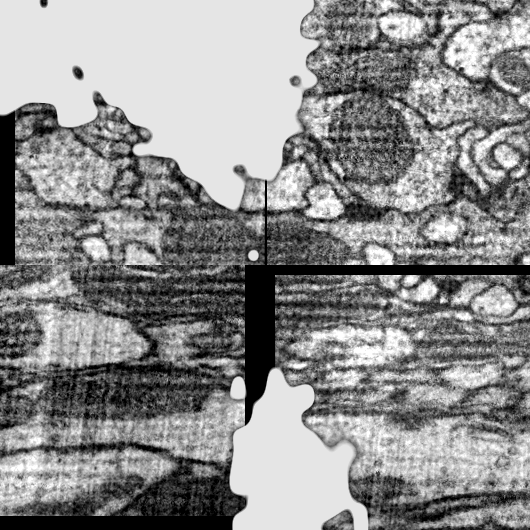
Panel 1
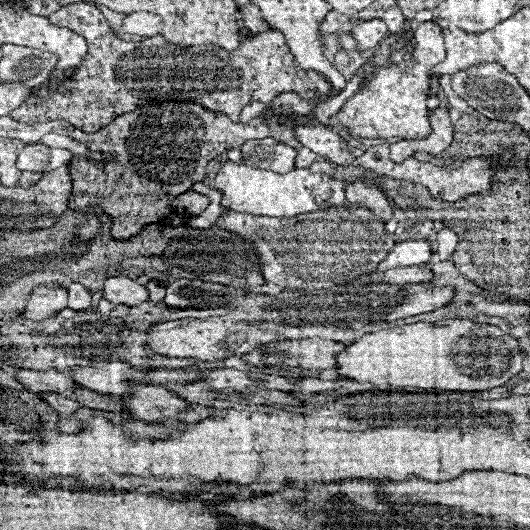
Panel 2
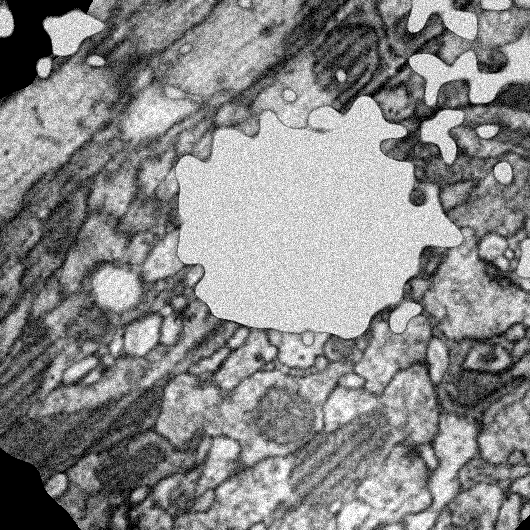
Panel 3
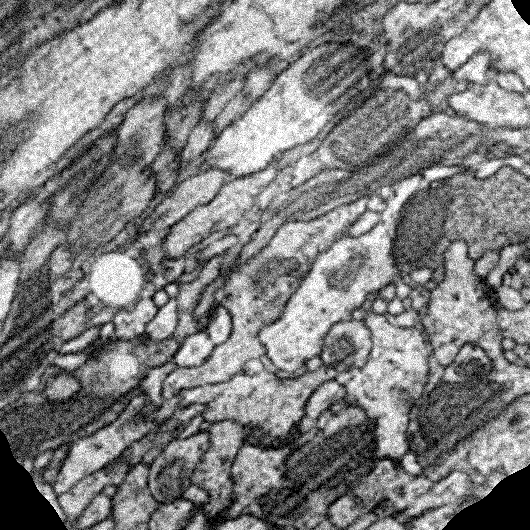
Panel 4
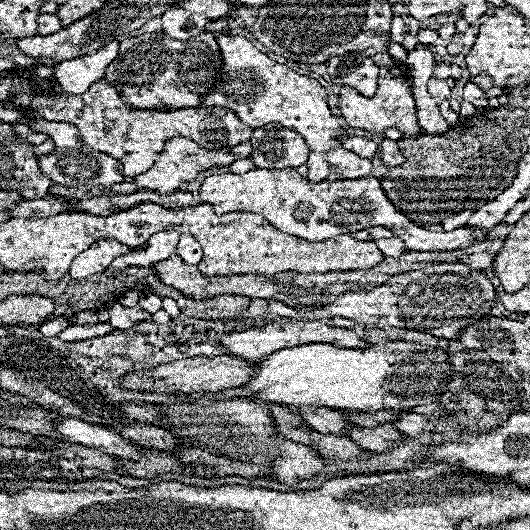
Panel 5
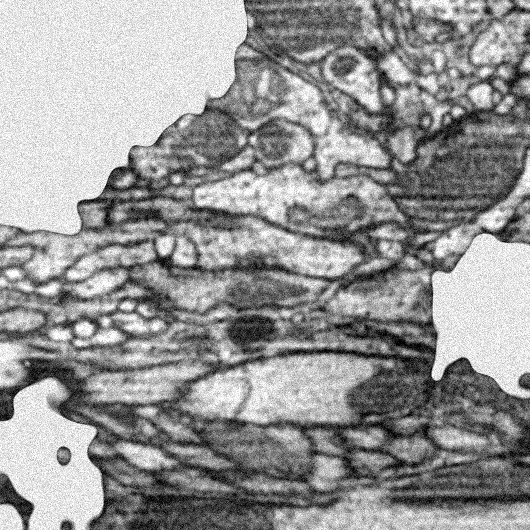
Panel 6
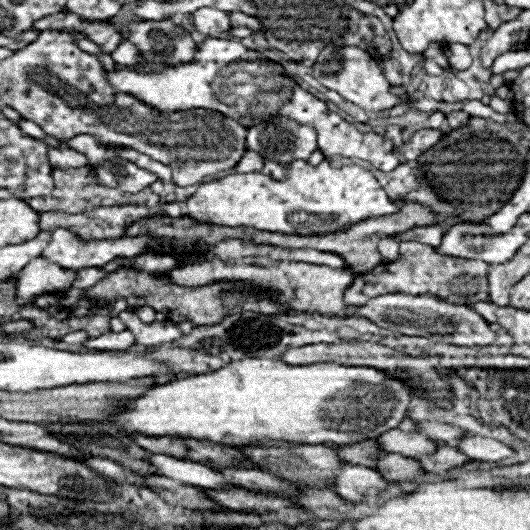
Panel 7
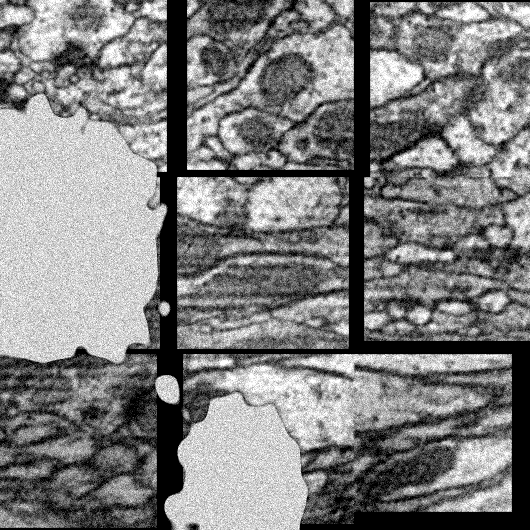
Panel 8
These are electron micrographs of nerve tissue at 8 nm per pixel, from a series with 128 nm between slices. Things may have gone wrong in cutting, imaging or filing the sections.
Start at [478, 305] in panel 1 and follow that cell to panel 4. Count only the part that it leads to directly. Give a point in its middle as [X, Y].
[86, 336]

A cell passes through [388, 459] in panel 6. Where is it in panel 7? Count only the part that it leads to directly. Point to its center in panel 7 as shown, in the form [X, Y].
[395, 468]

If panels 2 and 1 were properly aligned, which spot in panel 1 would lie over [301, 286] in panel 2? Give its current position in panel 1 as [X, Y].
[208, 271]

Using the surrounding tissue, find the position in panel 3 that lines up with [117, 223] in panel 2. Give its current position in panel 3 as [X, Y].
[188, 397]

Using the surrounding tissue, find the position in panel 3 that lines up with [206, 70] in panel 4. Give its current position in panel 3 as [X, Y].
[193, 74]

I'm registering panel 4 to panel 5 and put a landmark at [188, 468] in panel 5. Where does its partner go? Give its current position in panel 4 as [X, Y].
[77, 157]

